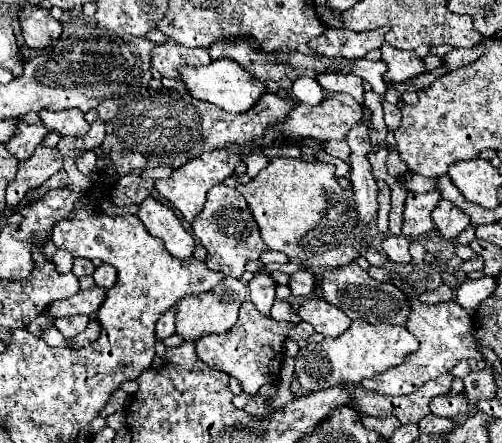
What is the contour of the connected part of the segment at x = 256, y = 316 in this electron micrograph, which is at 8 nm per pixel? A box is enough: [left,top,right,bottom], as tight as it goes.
[196,301,292,419]

